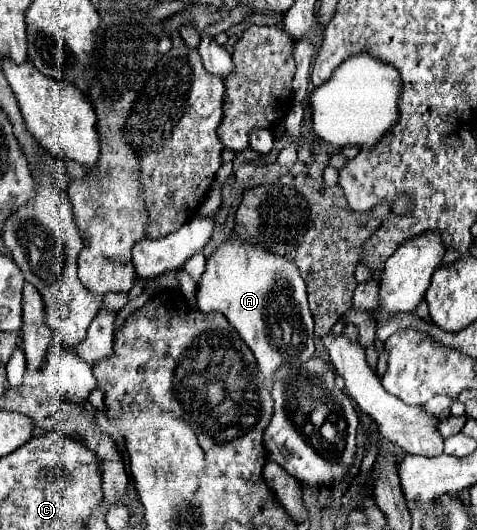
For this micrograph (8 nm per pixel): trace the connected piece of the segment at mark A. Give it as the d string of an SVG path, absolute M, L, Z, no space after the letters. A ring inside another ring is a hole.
M241 235L221 243L207 259L205 271L197 283L197 305L203 313L219 311L227 317L253 351L267 389L273 387L279 367L299 367L315 353L313 317L309 313L305 281L299 269L291 259L247 243Z

